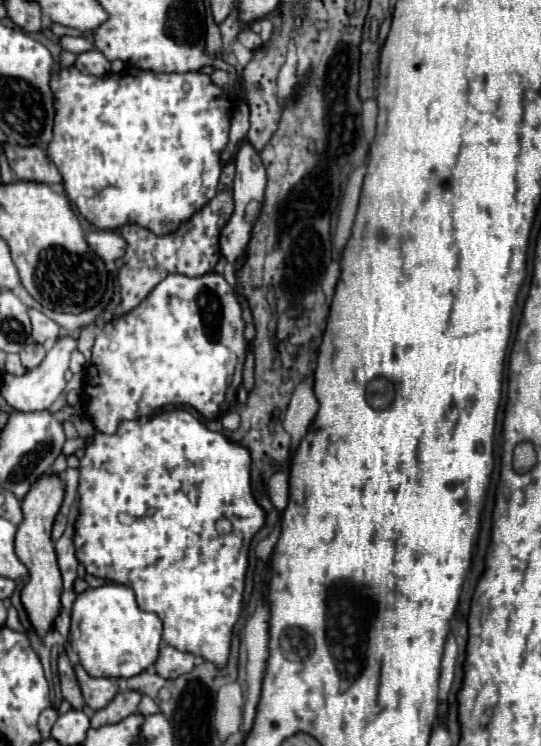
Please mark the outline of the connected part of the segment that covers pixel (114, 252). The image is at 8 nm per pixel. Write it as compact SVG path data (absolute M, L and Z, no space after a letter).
M96 230L86 234L88 246L104 260L104 262L114 262L124 254L124 238L114 232L114 230Z

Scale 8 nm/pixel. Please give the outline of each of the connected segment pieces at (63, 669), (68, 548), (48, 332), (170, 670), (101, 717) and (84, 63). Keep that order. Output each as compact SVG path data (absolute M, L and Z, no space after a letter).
M64 652L60 654L60 660L58 660L58 674L60 674L60 688L62 688L64 700L68 700L74 710L82 710L84 698L82 698L74 668L72 668L72 664Z
M70 524L66 528L66 532L62 534L62 538L56 542L56 556L58 556L58 566L60 566L60 572L62 572L62 580L64 580L64 590L74 588L76 568L78 568L76 550L74 550L74 544L72 544L72 534L74 534L74 526Z
M28 308L28 316L32 322L32 338L40 344L44 344L46 340L56 340L60 336L60 326L50 320L46 314L42 314L40 310Z
M162 646L156 660L156 672L164 678L176 678L190 672L196 666L196 658L188 652L180 652L172 646Z
M136 690L118 692L118 694L114 696L114 700L112 700L106 708L98 710L98 712L92 716L90 724L92 724L94 728L100 728L100 726L104 726L104 724L116 724L116 722L124 720L126 716L136 714L136 712L138 712L138 702L140 702L140 698L142 698L142 696L140 696L140 692L136 692Z
M88 50L88 52L78 54L74 66L80 68L80 72L92 74L92 76L106 76L106 74L110 74L110 62L108 62L108 58L100 50Z

